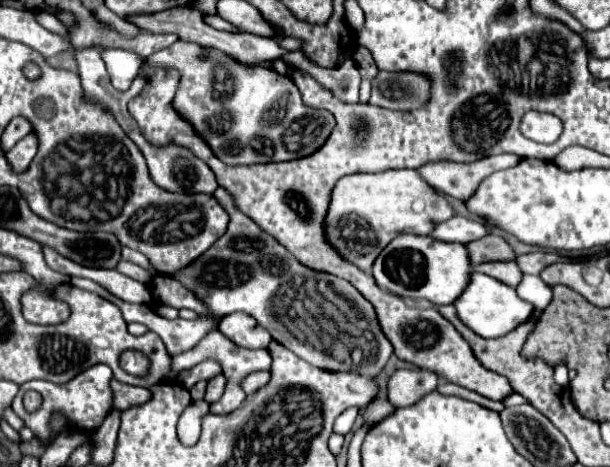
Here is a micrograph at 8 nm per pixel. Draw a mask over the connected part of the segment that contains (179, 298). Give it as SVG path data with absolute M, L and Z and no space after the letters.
M157 274L153 278L151 292L153 292L153 296L155 296L157 302L161 300L167 306L173 306L173 308L191 308L197 314L201 314L205 310L205 306L189 290L183 290L183 286L179 282L175 282L173 278L169 278L169 276Z

